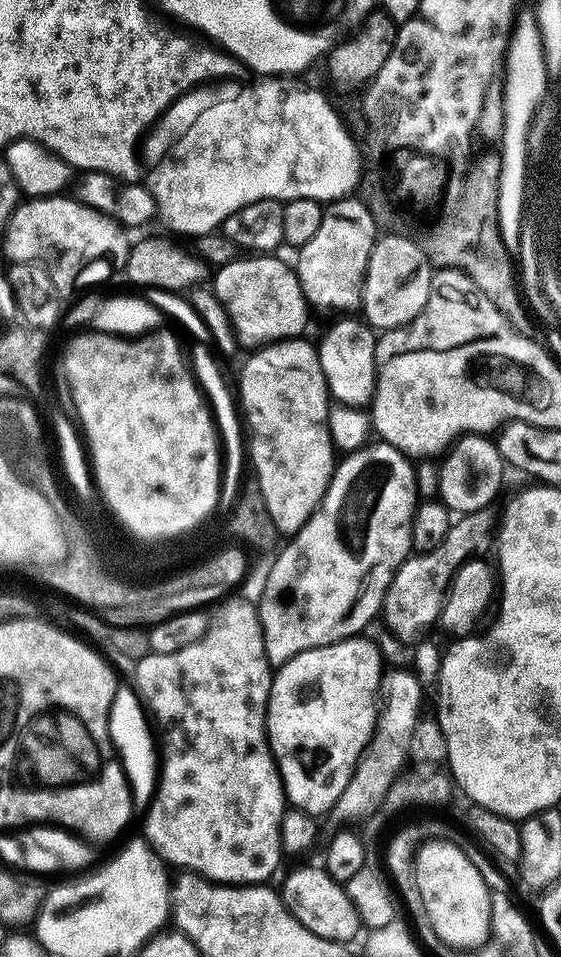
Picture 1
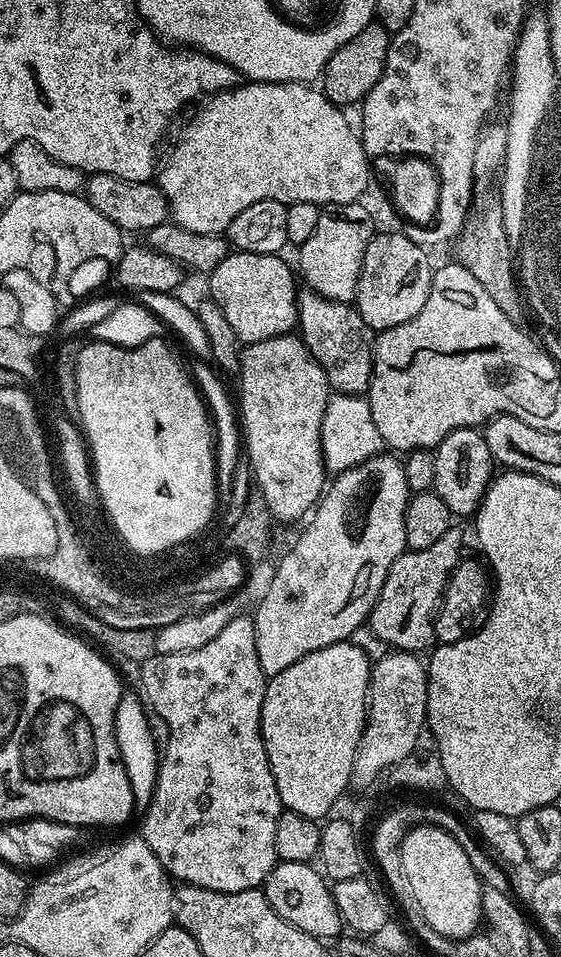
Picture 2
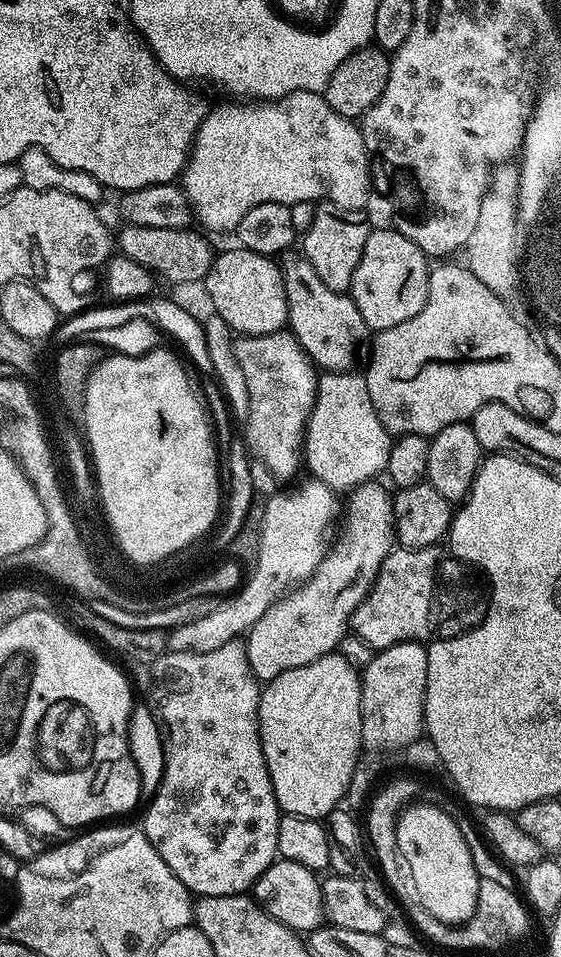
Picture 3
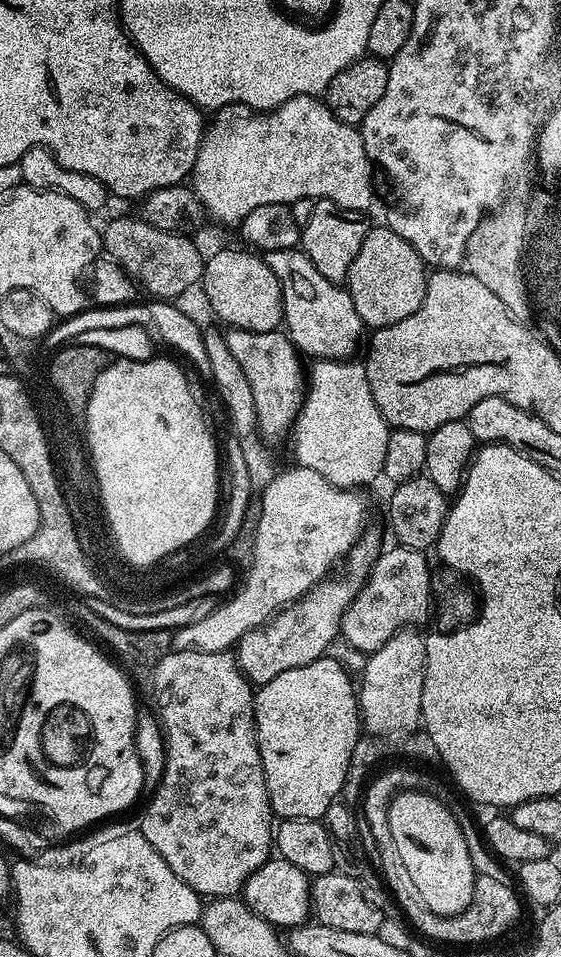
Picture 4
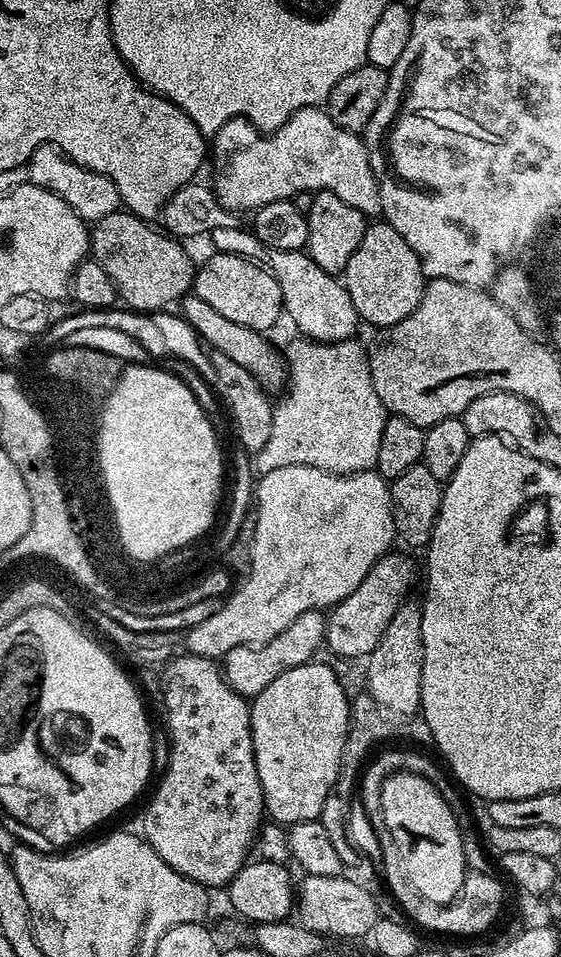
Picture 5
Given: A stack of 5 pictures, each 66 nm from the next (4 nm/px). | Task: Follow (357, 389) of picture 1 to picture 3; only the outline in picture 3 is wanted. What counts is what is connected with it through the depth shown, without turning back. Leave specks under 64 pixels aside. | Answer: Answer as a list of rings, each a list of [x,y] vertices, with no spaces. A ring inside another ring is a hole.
[[[303,258],[292,260],[283,265],[284,289],[288,303],[288,323],[293,336],[296,337],[304,353],[312,359],[317,369],[329,372],[345,372],[352,368],[356,360],[356,351],[360,343],[369,335],[369,328],[358,314],[358,306],[351,295],[335,292],[318,278],[314,266]]]

